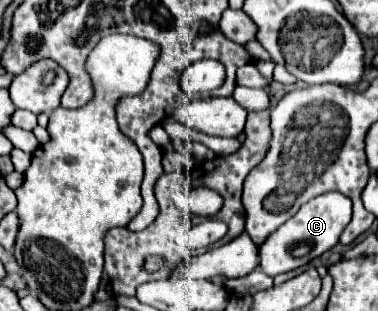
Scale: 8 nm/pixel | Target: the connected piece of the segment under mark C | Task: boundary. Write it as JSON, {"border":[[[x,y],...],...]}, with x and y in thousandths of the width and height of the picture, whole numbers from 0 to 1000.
{"border":[[[857,621],[847,633],[831,633],[825,646],[804,653],[778,698],[767,698],[751,723],[741,723],[688,794],[688,859],[714,891],[730,891],[741,878],[788,865],[825,839],[831,826],[847,826],[857,807],[878,801],[894,781],[899,749],[921,723],[931,698],[931,653],[905,621]]]}

